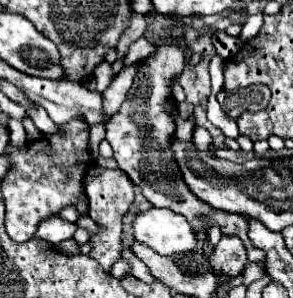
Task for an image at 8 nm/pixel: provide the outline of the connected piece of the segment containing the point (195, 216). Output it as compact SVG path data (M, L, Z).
M172 17L172 19L174 21L160 31L162 41L154 43L154 51L142 61L138 61L138 75L134 81L134 85L138 85L138 91L130 91L120 111L106 123L106 139L114 149L114 159L118 167L128 175L128 179L142 191L142 195L154 207L168 207L174 213L184 215L196 235L204 235L212 225L218 225L222 235L236 235L242 239L250 263L258 263L258 261L264 263L266 253L262 249L256 249L248 239L248 221L242 215L218 211L208 203L200 201L196 195L190 195L190 189L184 183L182 173L170 151L170 139L174 139L176 123L164 105L174 103L172 81L186 67L186 53L178 45L178 41L184 39L186 35L184 23L180 21L180 17Z

